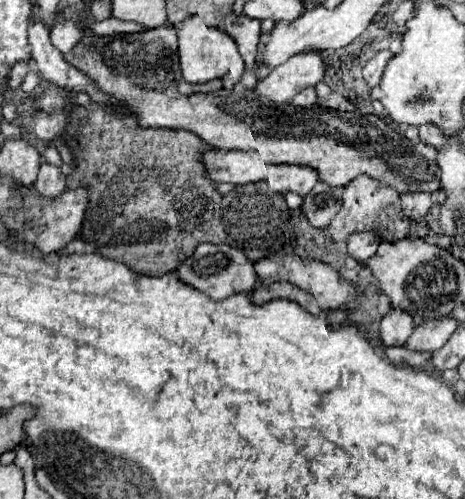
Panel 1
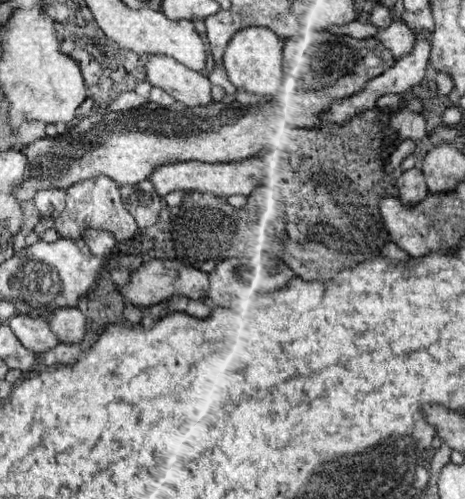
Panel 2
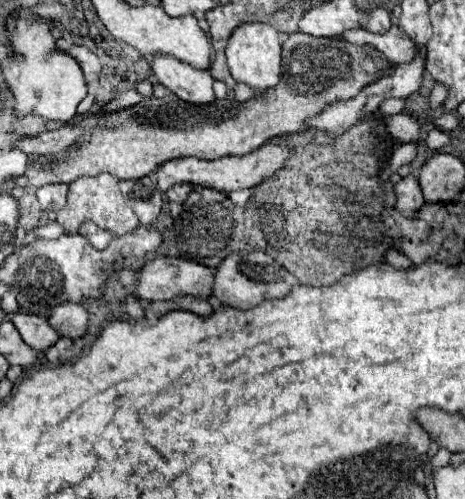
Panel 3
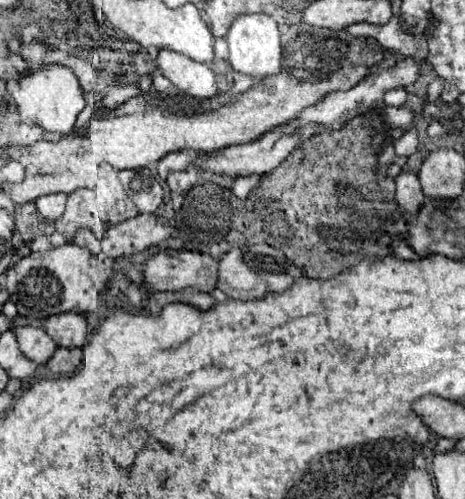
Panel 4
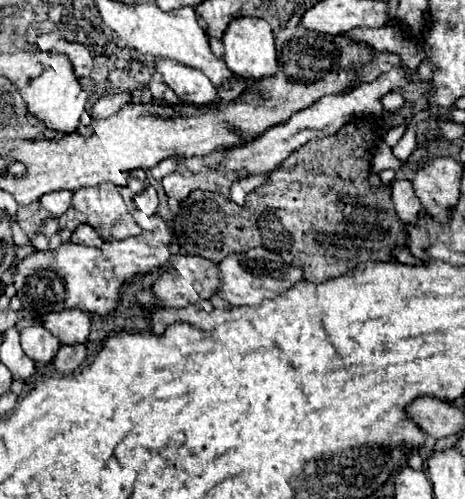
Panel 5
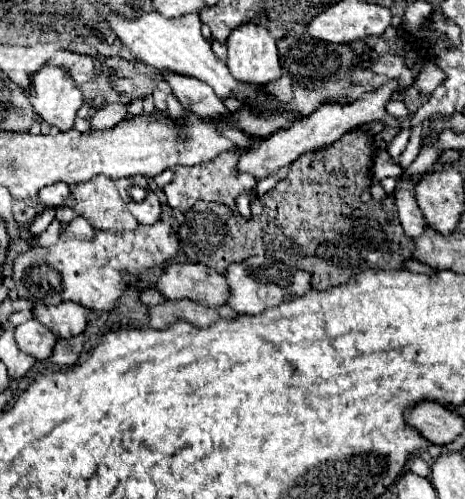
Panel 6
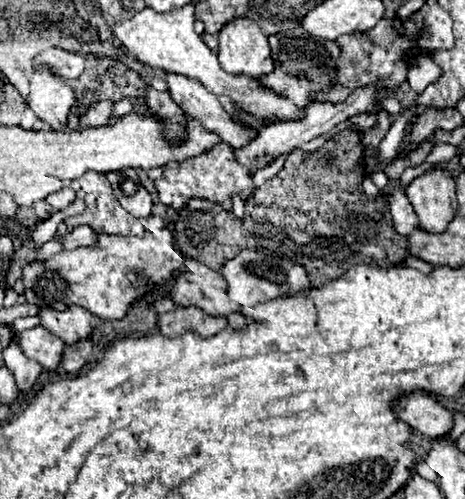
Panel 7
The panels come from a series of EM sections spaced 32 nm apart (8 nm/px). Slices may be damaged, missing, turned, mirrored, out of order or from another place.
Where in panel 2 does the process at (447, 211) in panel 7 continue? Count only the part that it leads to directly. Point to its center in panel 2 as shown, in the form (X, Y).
(445, 167)

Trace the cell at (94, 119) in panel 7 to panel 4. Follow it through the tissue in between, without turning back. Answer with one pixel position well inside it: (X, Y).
(115, 99)

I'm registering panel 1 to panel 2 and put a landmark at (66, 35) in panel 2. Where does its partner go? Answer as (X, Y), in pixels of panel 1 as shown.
(399, 37)

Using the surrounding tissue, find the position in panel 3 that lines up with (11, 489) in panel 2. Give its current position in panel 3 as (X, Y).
(13, 484)

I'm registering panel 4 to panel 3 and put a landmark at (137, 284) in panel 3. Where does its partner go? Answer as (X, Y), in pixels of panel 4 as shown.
(138, 274)

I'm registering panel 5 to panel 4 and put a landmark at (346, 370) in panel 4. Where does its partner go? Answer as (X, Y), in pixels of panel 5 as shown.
(341, 373)

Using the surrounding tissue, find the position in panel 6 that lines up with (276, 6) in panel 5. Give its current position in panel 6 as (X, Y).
(280, 13)

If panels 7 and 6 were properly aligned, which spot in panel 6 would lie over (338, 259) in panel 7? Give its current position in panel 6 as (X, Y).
(346, 265)

